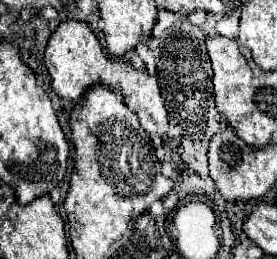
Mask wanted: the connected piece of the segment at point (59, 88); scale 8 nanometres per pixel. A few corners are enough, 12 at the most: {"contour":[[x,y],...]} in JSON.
{"contour":[[88,24],[48,40],[52,90],[76,104],[90,86],[122,94],[148,134],[168,112],[156,78],[106,56]]}

